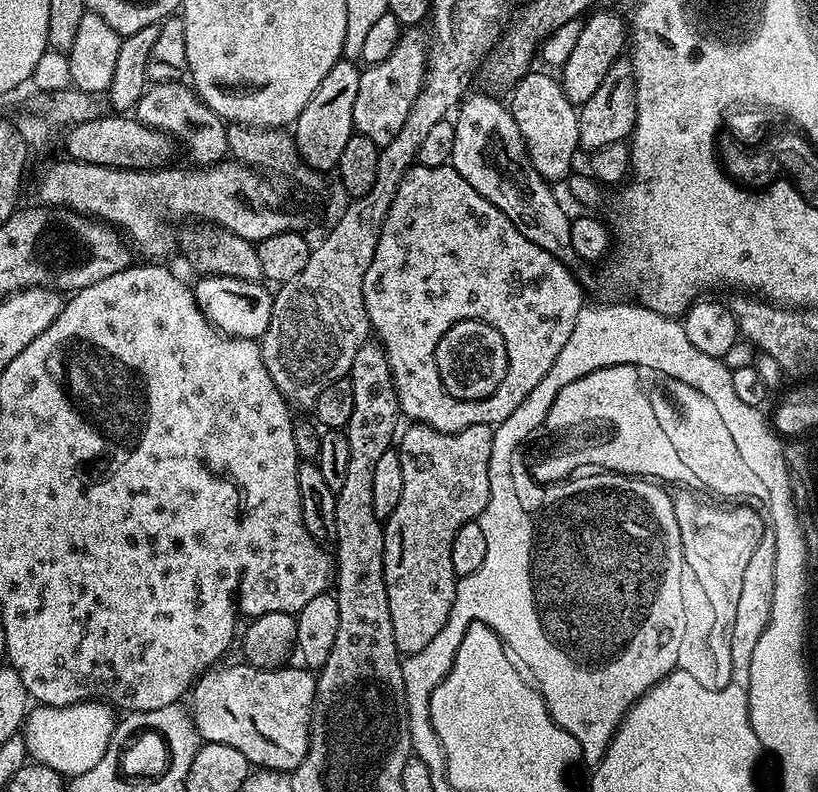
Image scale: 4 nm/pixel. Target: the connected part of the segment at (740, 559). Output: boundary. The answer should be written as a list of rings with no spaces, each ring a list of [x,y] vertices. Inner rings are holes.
[[[688,492],[675,493],[672,496],[674,518],[682,534],[682,550],[688,551],[688,560],[692,560],[692,568],[696,568],[700,584],[704,584],[708,600],[712,600],[716,607],[718,634],[714,655],[717,686],[729,683],[731,626],[738,607],[738,598],[741,597],[742,577],[745,576],[750,556],[757,549],[765,530],[757,509],[751,506],[738,507],[742,508],[719,508],[716,504],[703,504],[698,497],[691,496]]]

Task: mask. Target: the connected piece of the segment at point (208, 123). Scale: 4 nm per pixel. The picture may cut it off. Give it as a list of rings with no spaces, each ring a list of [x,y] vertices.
[[[180,80],[161,84],[149,83],[142,98],[136,103],[134,116],[146,126],[167,134],[173,141],[181,140],[193,165],[218,164],[229,155],[229,125],[221,120],[218,113],[210,110],[210,106],[206,106],[206,102],[200,99],[195,88]]]

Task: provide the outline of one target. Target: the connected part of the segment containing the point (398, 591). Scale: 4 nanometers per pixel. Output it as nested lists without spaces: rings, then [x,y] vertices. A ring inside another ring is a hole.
[[[412,422],[407,426],[409,428],[405,432],[403,429],[398,436],[402,462],[402,498],[398,506],[394,506],[394,514],[383,521],[384,577],[396,648],[404,656],[413,656],[434,639],[434,634],[446,626],[446,618],[450,618],[458,583],[454,562],[450,558],[450,546],[454,546],[454,534],[458,534],[466,522],[480,519],[482,510],[486,510],[486,502],[492,497],[490,446],[493,429],[489,425],[479,424],[449,434],[429,428],[426,424]]]

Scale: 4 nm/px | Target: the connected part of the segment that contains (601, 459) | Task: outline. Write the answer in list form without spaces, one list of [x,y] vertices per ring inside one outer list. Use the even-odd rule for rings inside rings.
[[[615,364],[591,371],[582,378],[574,379],[569,385],[562,386],[554,405],[547,412],[546,428],[564,430],[590,424],[608,424],[612,426],[612,434],[604,442],[554,452],[536,463],[530,468],[530,474],[537,485],[563,483],[581,469],[578,467],[588,465],[599,471],[622,473],[624,476],[667,480],[672,474],[672,464],[678,464],[678,458],[668,452],[668,440],[638,438],[648,436],[652,430],[652,416],[648,414],[648,400],[644,400],[644,392],[652,392],[659,376],[656,368],[641,364]]]

